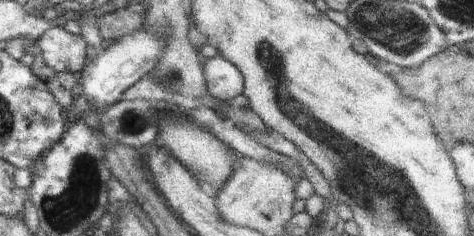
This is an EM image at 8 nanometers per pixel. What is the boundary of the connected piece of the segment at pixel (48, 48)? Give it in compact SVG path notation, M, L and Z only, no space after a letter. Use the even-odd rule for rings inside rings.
M55 26L44 32L38 43L45 64L56 73L79 74L85 68L87 44L81 35Z

